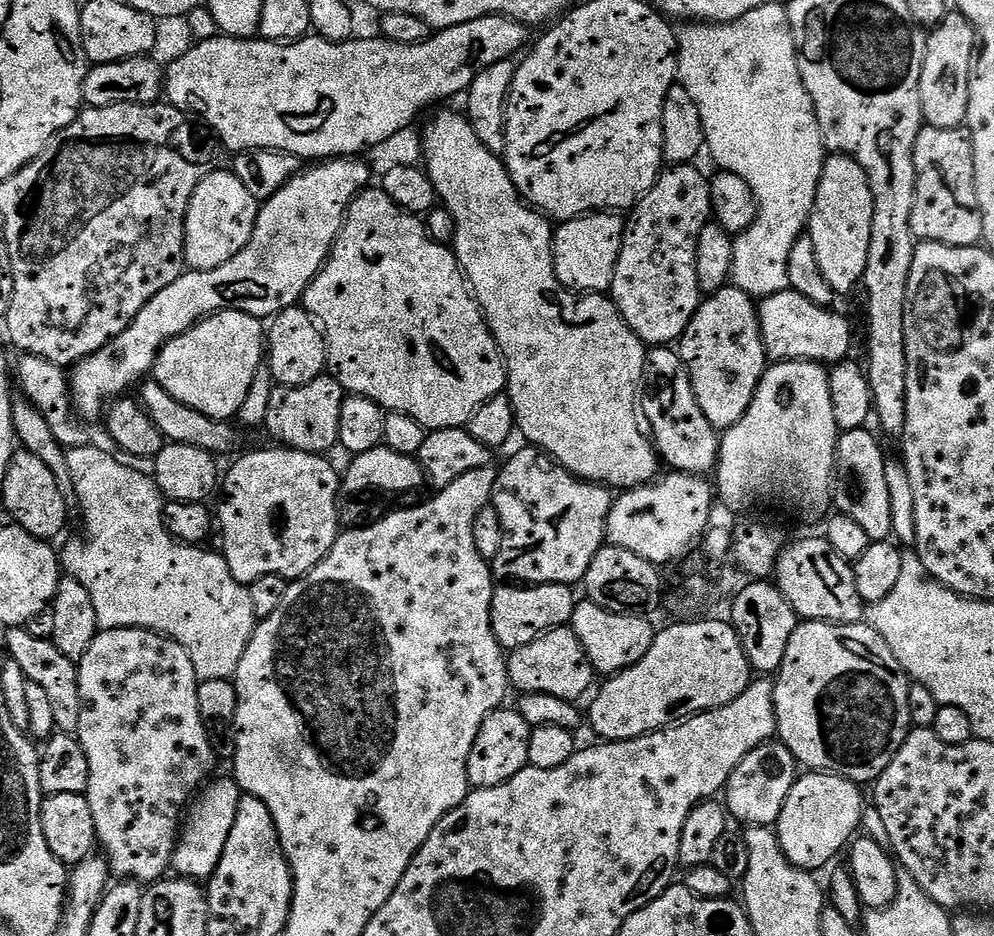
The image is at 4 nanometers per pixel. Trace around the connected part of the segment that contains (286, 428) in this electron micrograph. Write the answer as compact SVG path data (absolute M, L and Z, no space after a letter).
M319 376L314 382L306 382L297 388L276 386L272 389L270 406L266 406L263 427L273 436L277 445L299 452L328 454L339 445L338 418L342 418L344 387L331 376Z

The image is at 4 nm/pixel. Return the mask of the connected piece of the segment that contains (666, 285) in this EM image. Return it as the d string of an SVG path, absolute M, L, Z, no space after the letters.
M695 163L665 167L657 178L656 185L631 209L632 220L630 216L626 224L624 244L618 254L610 298L616 303L616 309L622 314L630 330L638 334L645 346L675 345L686 326L690 326L690 318L694 318L700 308L702 293L698 286L696 251L698 238L713 215L709 177L704 177L696 167Z

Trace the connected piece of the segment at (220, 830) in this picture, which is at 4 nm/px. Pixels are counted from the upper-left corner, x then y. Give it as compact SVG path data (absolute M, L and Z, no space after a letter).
M235 779L215 780L191 801L180 830L180 839L176 841L176 853L172 856L172 868L180 871L177 873L181 877L197 882L207 881L216 873L222 850L226 850L226 838L230 838L230 830L234 830L234 818L242 795Z

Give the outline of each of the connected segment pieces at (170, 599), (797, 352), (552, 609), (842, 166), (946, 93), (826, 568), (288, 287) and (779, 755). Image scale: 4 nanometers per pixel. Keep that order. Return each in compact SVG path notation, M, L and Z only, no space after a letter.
M85 446L83 448L67 449L68 465L70 466L70 478L74 478L74 490L78 494L80 503L79 515L84 515L84 540L72 540L62 548L62 564L67 575L72 576L90 594L90 602L94 602L94 614L97 625L101 629L105 628L148 628L152 632L159 632L161 636L169 636L172 640L178 641L190 654L190 662L194 662L194 670L200 680L232 680L238 670L238 662L242 662L242 654L246 654L246 646L250 638L256 632L258 617L254 610L251 591L245 585L240 584L230 574L230 566L224 560L219 551L207 552L207 547L194 544L184 544L181 540L176 540L168 532L168 527L164 525L165 497L161 496L160 488L155 479L144 472L139 472L136 468L131 468L128 464L123 464L119 460L119 455L111 456L108 452L103 452L100 448Z
M779 292L759 301L760 333L769 361L811 360L831 366L849 359L852 348L852 324L844 316L802 298L802 294Z
M567 584L497 587L492 593L492 629L501 648L521 648L552 628L571 625L578 603L578 597L572 592L575 591Z
M832 154L825 159L818 194L808 213L806 234L814 238L814 254L822 266L822 278L830 282L833 293L857 291L864 279L870 254L870 230L874 226L874 197L870 182L851 156Z
M949 11L939 28L928 36L926 58L922 62L920 79L920 105L924 115L924 124L930 128L959 128L968 119L968 77L972 74L974 53L978 48L978 37L972 23L960 11Z
M808 536L793 544L791 541L776 560L774 583L801 621L825 620L827 624L858 624L865 619L866 602L858 594L856 569L849 561L841 558L838 550L834 550L834 546L830 546L826 538L820 537L819 540L816 536Z
M332 158L327 162L305 167L299 176L294 176L290 182L286 182L286 186L278 190L278 194L261 203L250 242L238 255L230 258L230 262L205 272L186 270L178 278L178 282L170 282L166 290L154 294L154 298L150 298L150 302L136 315L134 322L130 322L127 330L118 334L114 342L110 342L94 354L85 356L71 369L72 407L76 409L76 415L88 422L93 422L92 420L98 419L99 416L101 419L109 405L127 393L124 392L127 388L135 389L145 379L143 376L147 372L149 375L155 369L158 354L168 343L183 332L189 332L205 316L238 310L257 318L272 318L277 312L297 307L303 301L304 292L310 286L310 282L318 275L327 262L328 255L332 253L344 219L348 216L352 199L373 183L371 170L360 160L363 159Z
M769 742L750 750L750 754L738 762L734 774L730 774L728 783L722 789L727 815L733 821L741 820L744 826L775 825L796 779L798 765L785 744Z

